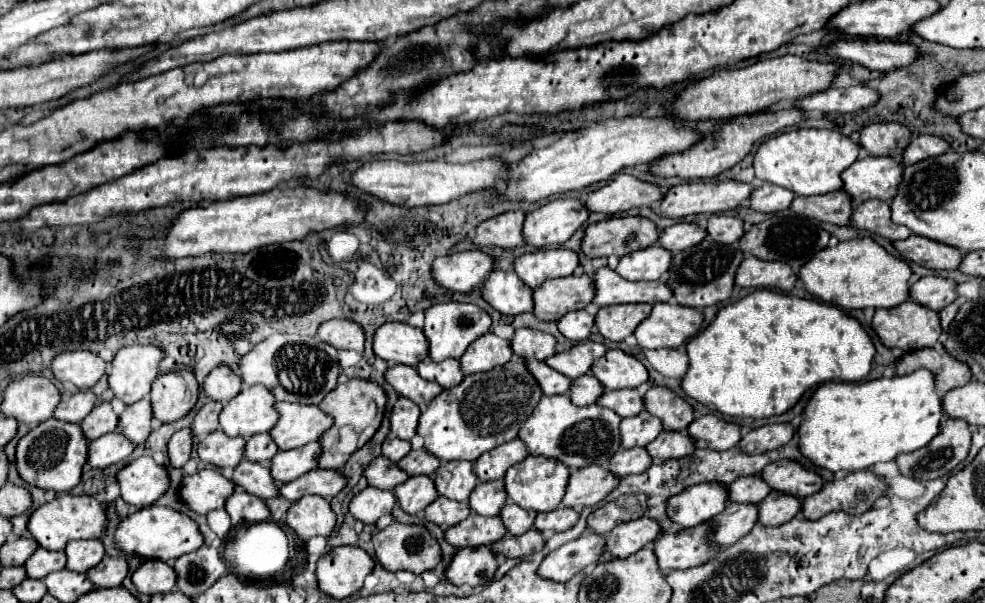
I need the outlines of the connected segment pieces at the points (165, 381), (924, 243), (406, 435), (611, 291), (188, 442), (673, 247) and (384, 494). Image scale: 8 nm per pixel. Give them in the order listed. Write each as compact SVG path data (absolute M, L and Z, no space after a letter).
M184 368L156 378L150 394L154 418L162 422L176 422L196 406L200 390L194 372Z
M916 234L906 240L894 242L894 246L906 260L932 270L958 270L960 260L964 258L964 252L960 252L958 248L950 248L948 244L940 244Z
M400 398L392 410L390 430L394 436L398 436L402 440L412 440L412 436L416 436L418 420L420 420L418 404L408 398Z
M608 266L600 268L594 274L596 296L594 302L600 306L610 304L670 302L672 288L668 288L666 280L654 282L632 282L624 280L618 272L610 270Z
M182 428L180 432L176 432L170 442L168 442L168 454L170 454L170 466L182 468L192 454L192 430L190 428Z
M676 224L666 228L660 234L660 244L670 250L670 252L680 252L684 248L692 248L696 244L700 244L700 240L704 240L708 236L708 230L698 226L698 224Z
M368 486L360 494L356 494L350 502L350 512L356 516L356 520L362 520L366 524L376 524L376 520L396 506L396 496L392 490L380 490Z

